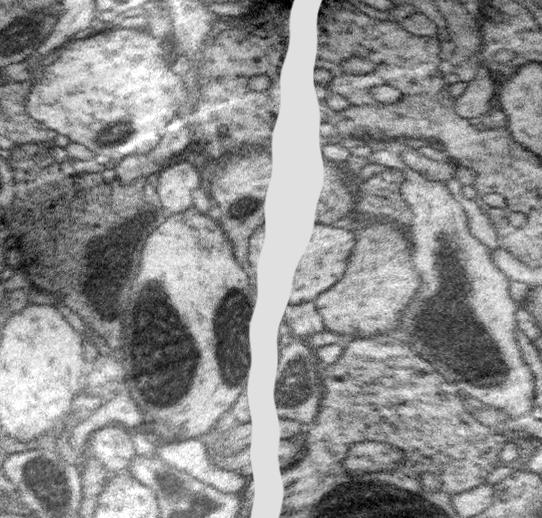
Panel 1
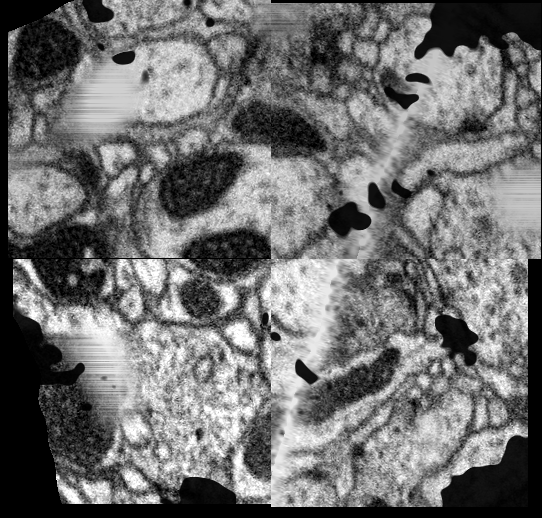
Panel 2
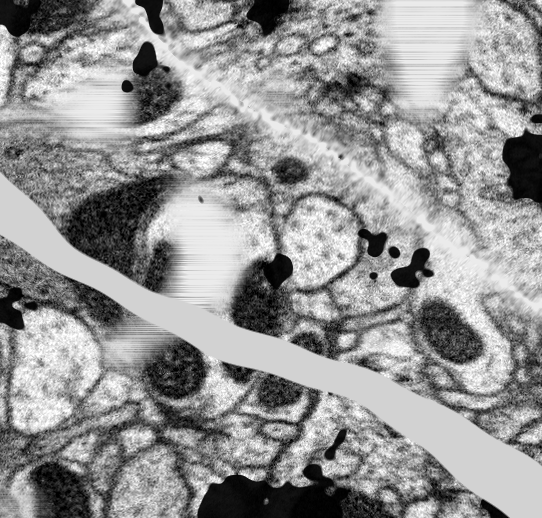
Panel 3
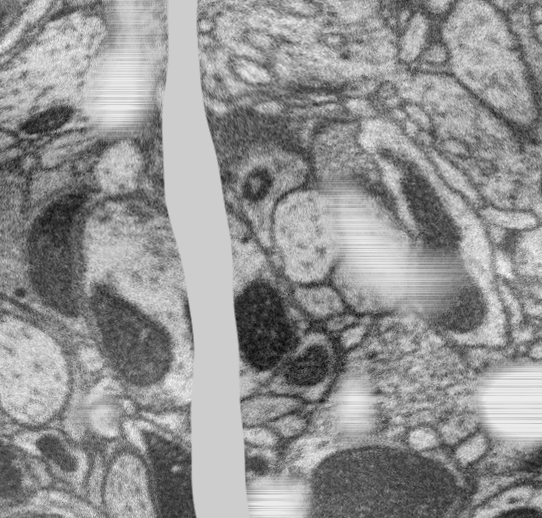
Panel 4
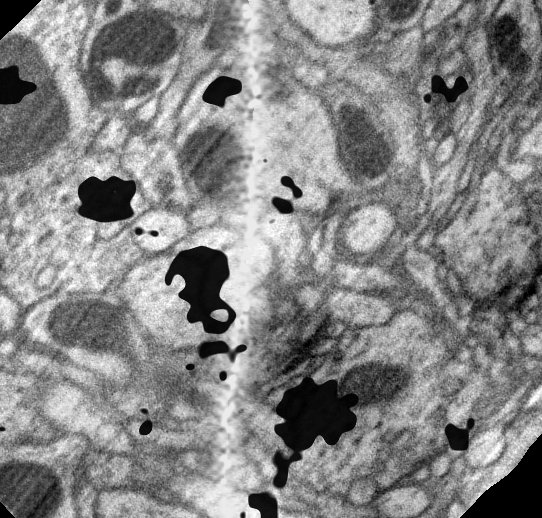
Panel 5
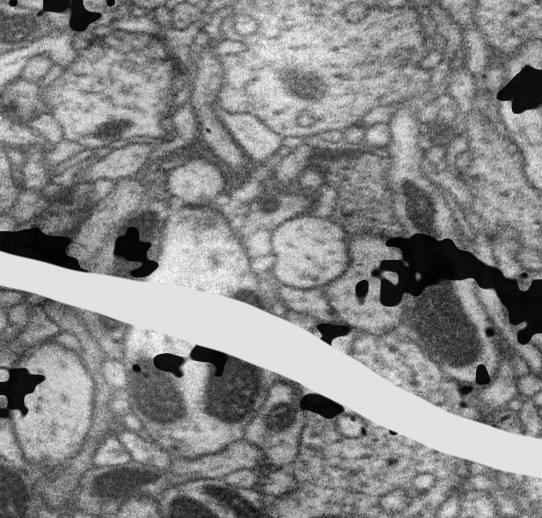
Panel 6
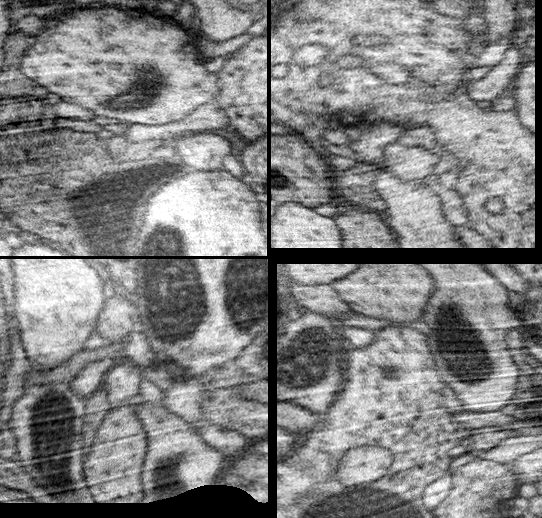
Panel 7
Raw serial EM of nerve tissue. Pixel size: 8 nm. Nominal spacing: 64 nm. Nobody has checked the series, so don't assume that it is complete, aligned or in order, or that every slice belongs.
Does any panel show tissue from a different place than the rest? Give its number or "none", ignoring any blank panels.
none

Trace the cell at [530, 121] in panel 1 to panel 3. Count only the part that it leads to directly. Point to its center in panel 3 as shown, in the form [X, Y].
[502, 46]

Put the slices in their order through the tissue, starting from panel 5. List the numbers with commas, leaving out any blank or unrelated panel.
5, 6, 2, 4, 1, 7, 3

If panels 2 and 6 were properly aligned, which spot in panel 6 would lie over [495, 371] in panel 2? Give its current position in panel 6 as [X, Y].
[444, 79]

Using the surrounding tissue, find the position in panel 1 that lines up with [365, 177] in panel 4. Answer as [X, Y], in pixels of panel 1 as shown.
[396, 224]

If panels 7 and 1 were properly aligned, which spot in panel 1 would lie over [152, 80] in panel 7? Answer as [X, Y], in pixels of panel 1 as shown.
[135, 100]

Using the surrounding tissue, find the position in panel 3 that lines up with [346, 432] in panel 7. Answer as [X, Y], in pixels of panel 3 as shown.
[313, 435]

